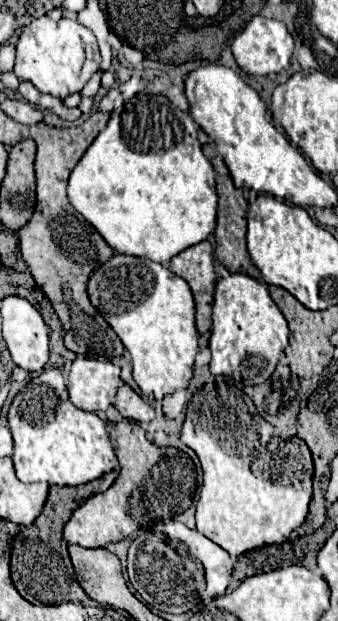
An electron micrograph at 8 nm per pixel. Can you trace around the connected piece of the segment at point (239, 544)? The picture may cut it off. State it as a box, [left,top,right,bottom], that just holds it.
[180,376,314,558]

